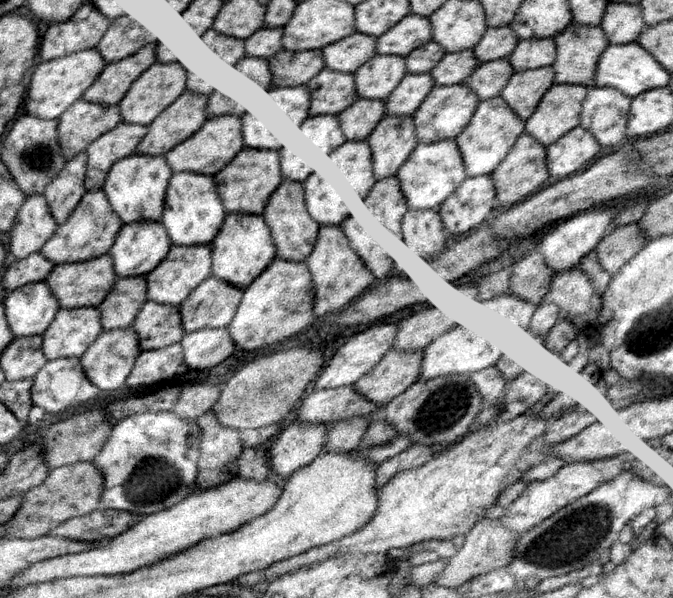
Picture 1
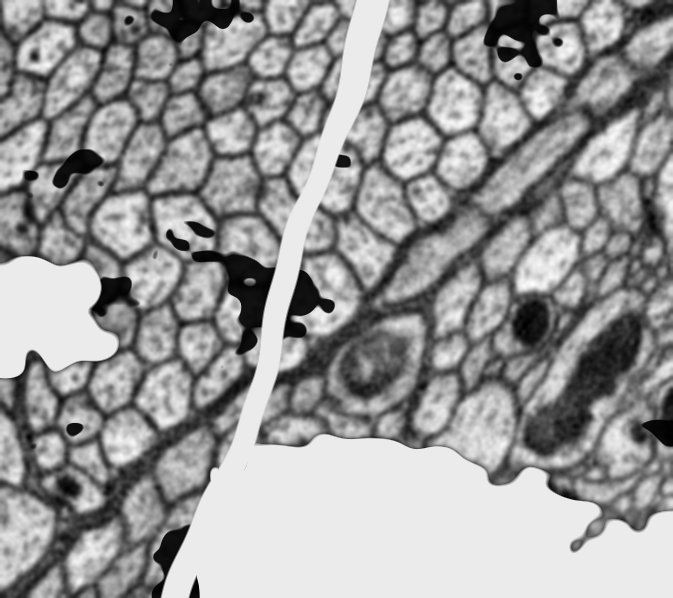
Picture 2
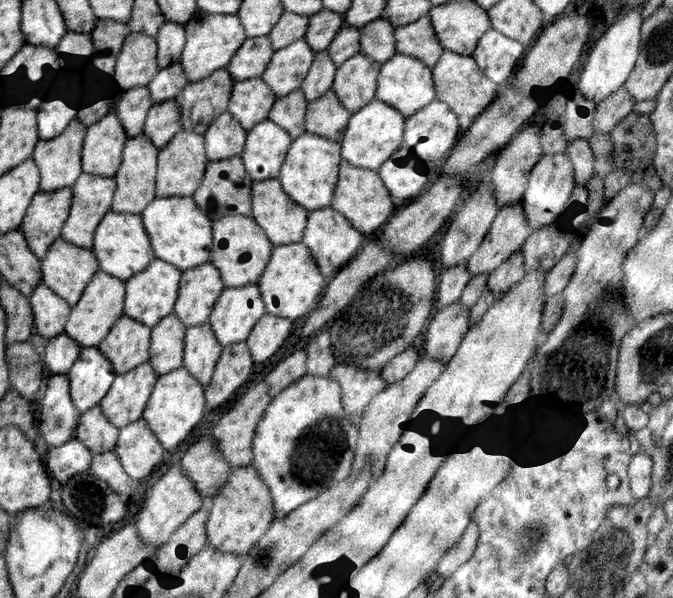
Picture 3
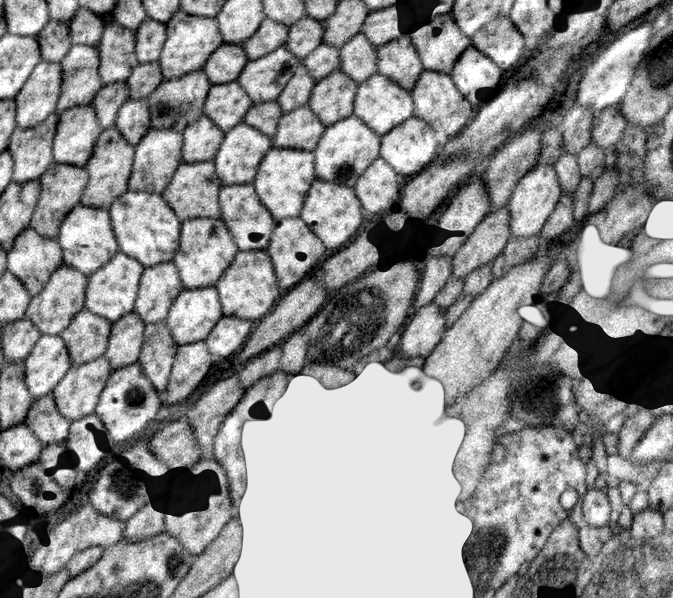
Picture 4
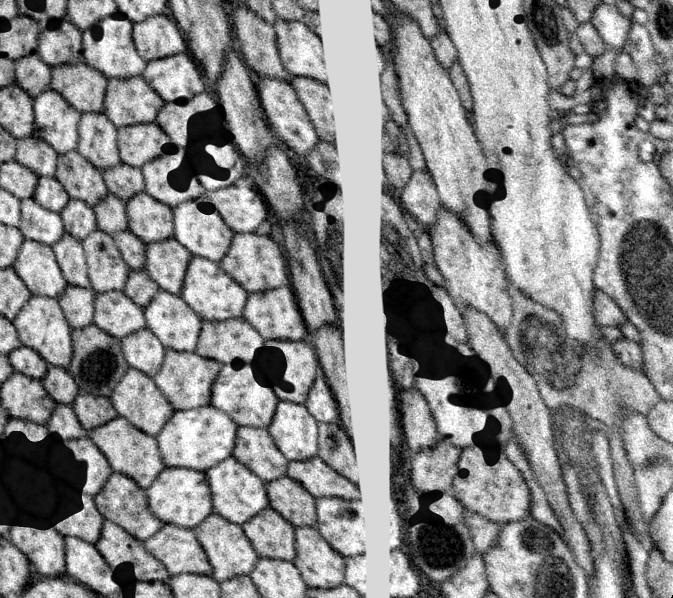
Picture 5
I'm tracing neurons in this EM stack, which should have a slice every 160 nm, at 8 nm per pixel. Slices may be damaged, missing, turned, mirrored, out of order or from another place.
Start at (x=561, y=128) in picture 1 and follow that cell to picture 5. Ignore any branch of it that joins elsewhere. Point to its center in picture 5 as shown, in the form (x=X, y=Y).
(x=129, y=101)

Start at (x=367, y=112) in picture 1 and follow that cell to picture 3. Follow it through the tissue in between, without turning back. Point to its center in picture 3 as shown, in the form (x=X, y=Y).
(x=290, y=111)

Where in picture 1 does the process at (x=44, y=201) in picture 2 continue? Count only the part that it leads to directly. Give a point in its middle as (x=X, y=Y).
(x=85, y=122)

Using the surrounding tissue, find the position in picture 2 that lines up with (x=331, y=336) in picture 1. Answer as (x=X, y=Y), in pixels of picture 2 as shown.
(x=408, y=306)

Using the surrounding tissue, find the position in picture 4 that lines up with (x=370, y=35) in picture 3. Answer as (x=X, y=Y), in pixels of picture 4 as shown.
(x=363, y=46)

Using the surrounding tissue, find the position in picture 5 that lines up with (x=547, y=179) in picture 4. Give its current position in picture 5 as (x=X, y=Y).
(x=302, y=42)

